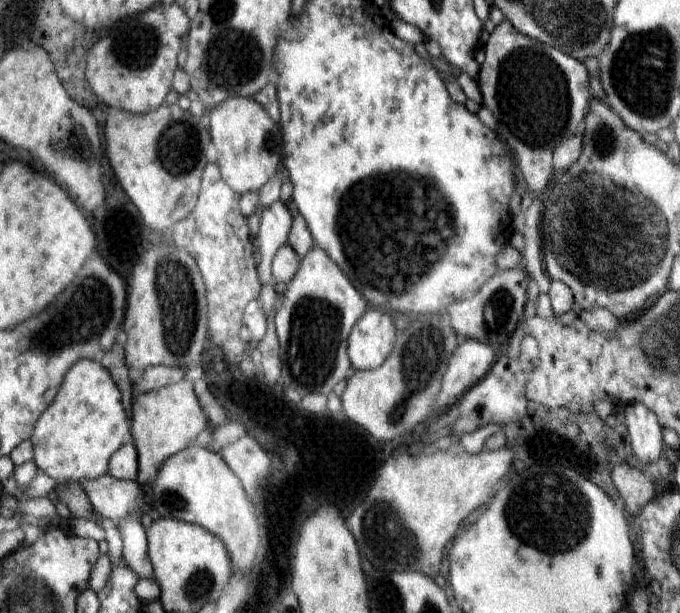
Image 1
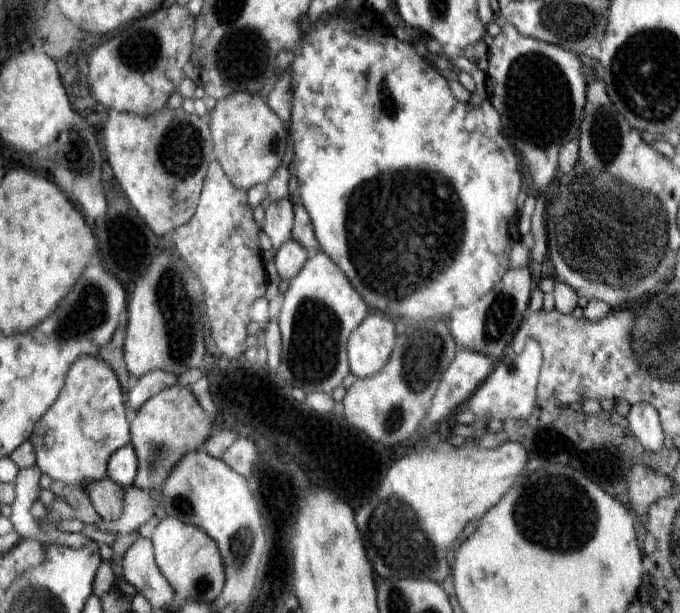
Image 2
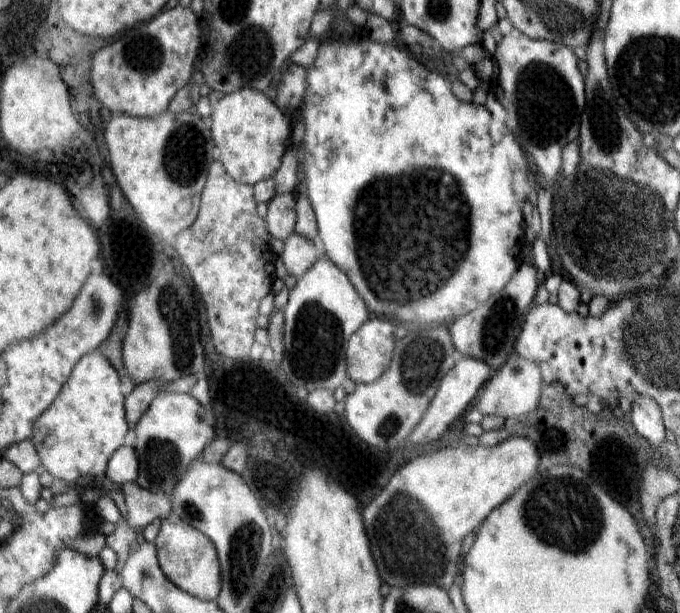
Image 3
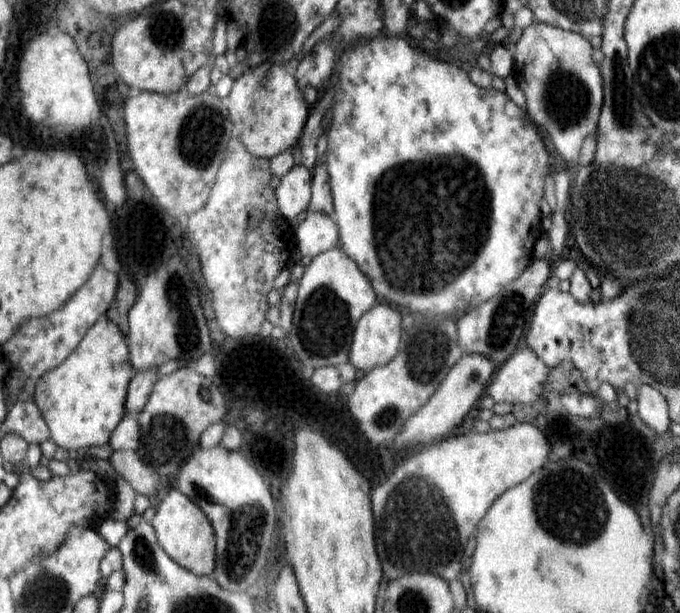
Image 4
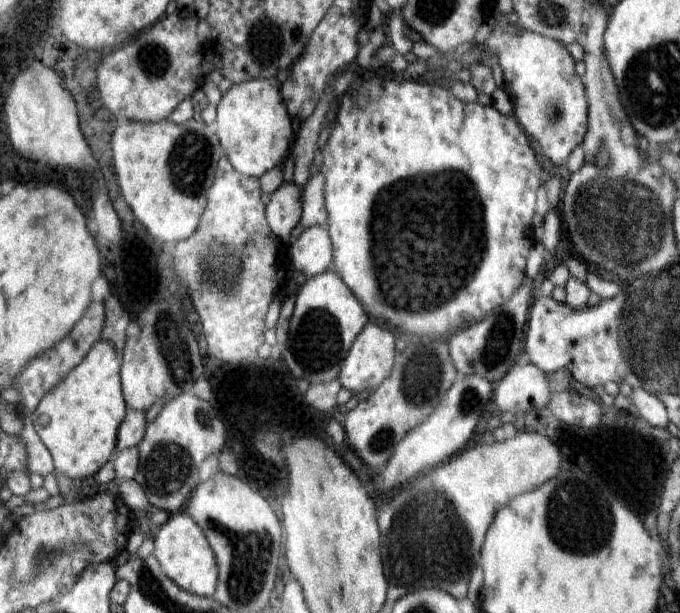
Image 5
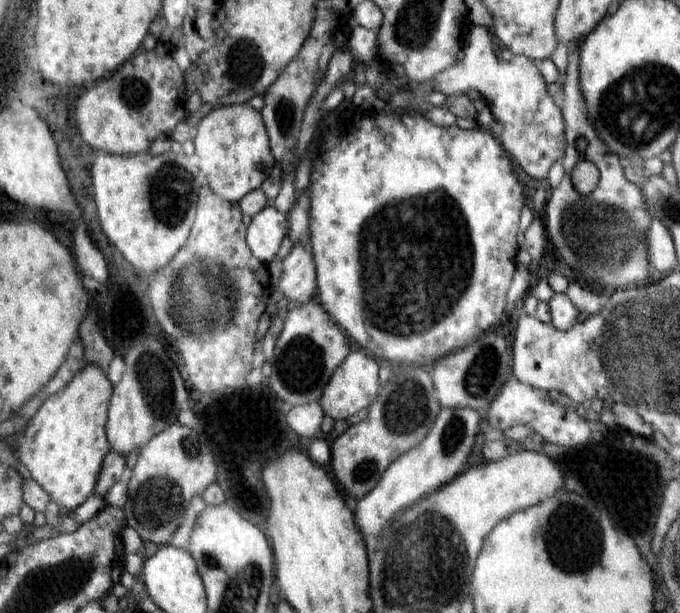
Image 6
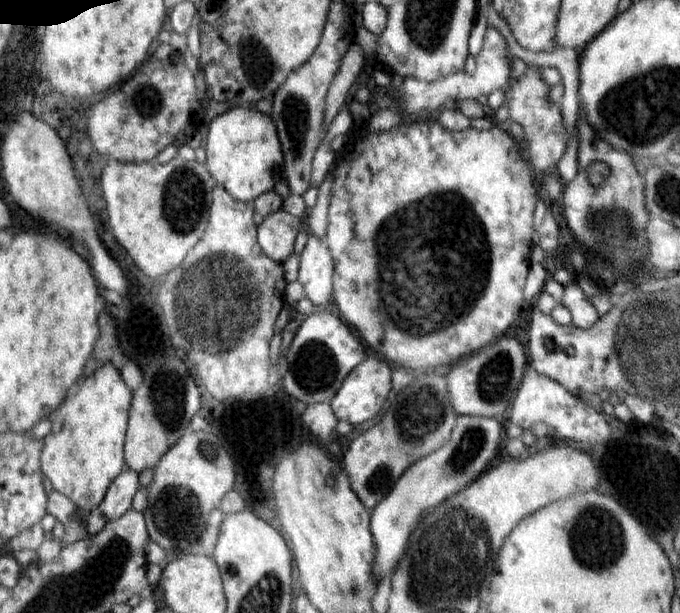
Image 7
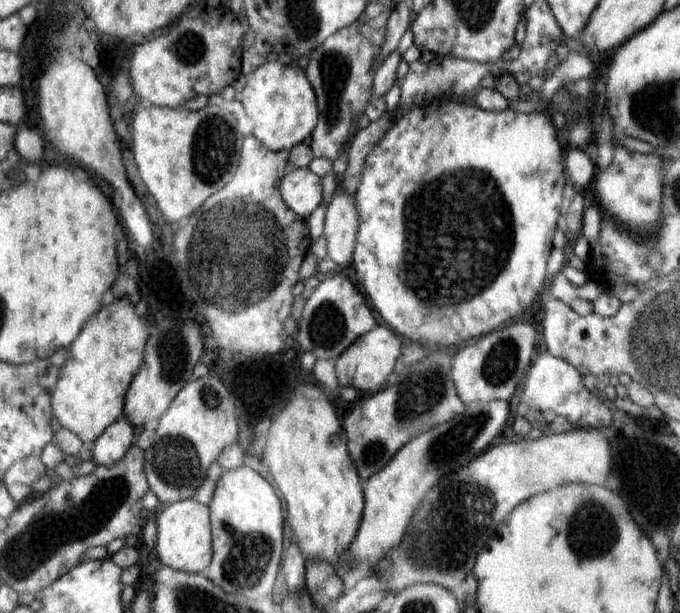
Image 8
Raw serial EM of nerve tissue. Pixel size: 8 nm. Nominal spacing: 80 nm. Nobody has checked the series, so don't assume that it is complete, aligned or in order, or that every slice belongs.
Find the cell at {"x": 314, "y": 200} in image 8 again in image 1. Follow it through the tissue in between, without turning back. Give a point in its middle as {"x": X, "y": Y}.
{"x": 276, "y": 220}

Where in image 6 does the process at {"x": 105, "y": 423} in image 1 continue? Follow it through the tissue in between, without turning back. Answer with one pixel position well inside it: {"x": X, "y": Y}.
{"x": 65, "y": 448}

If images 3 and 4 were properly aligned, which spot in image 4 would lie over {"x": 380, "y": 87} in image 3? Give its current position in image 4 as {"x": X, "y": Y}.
{"x": 397, "y": 71}

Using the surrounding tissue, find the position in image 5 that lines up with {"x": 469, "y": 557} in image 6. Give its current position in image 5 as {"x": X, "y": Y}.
{"x": 481, "y": 536}

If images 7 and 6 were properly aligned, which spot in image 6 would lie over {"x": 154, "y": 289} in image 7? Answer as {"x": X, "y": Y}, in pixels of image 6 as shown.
{"x": 142, "y": 284}

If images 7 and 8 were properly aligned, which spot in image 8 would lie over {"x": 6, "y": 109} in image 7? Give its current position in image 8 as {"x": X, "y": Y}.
{"x": 45, "y": 39}

